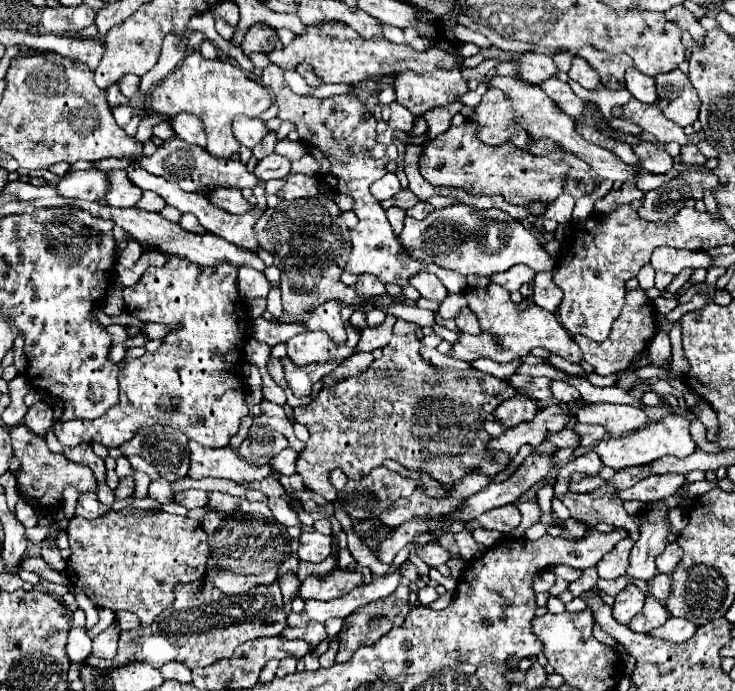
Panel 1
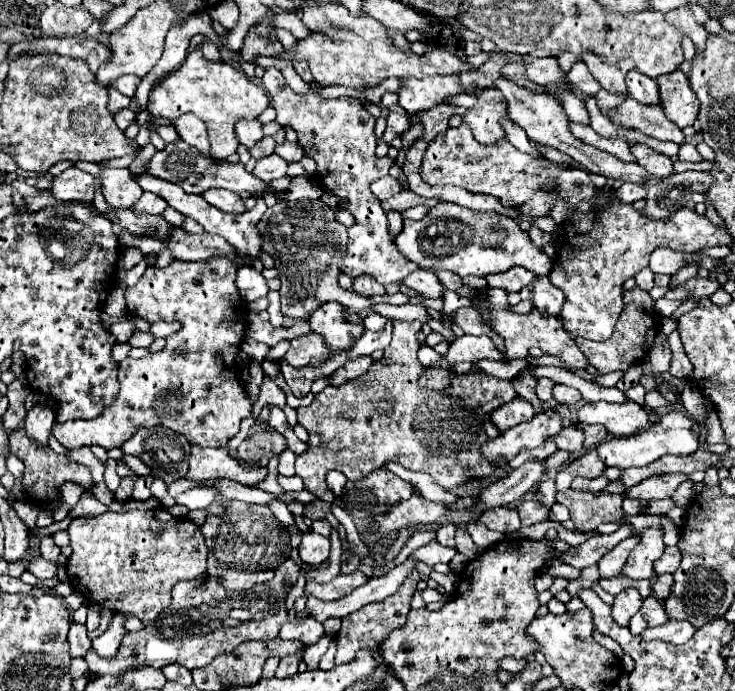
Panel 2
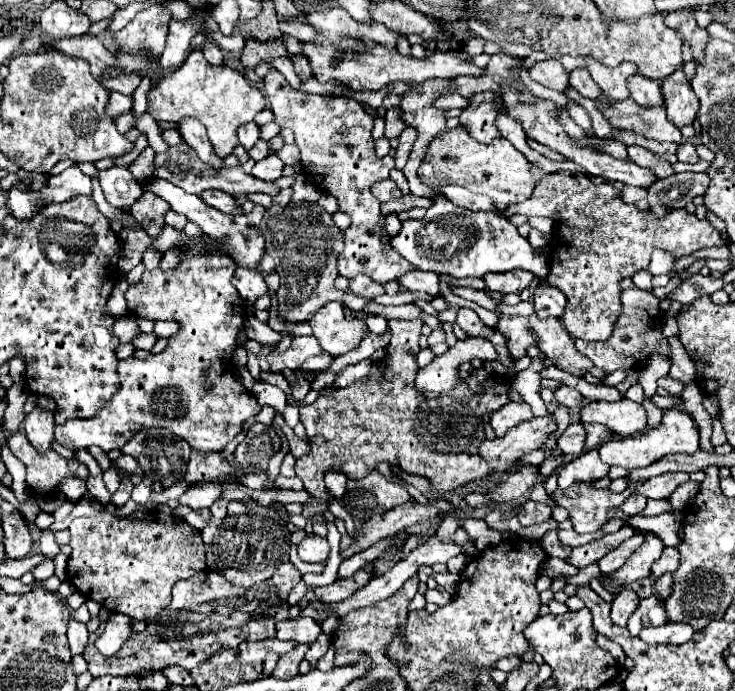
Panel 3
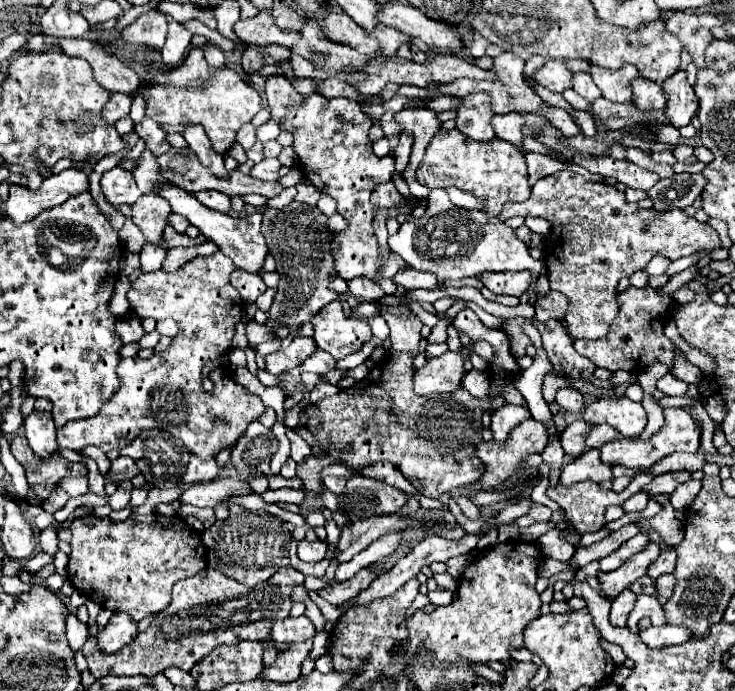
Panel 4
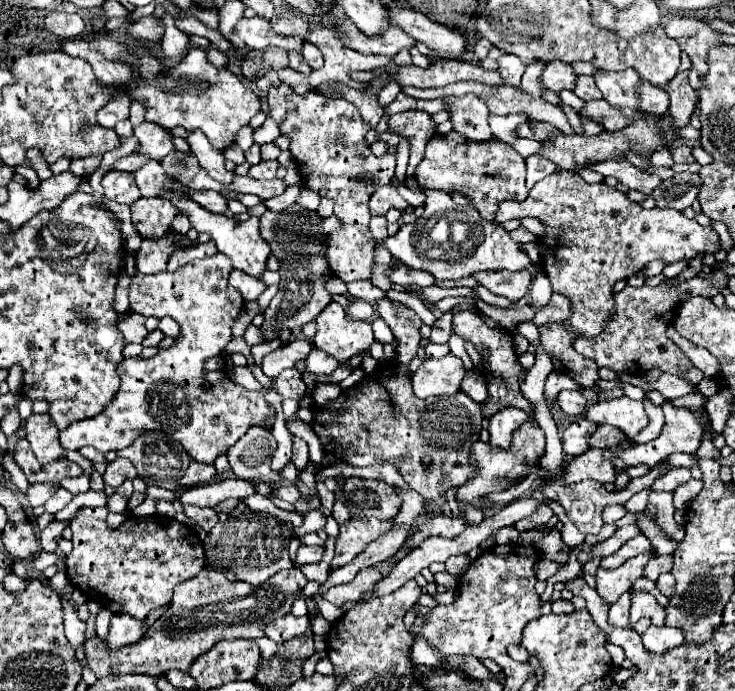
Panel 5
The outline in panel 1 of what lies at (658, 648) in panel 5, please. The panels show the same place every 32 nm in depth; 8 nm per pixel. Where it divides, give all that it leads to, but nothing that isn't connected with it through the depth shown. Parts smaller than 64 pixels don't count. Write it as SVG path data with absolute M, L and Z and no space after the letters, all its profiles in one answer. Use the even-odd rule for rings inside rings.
M668 618L668 622L664 626L654 628L646 634L664 638L664 640L672 640L676 644L676 642L686 642L694 632L696 632L696 626L692 622L688 622L686 618Z

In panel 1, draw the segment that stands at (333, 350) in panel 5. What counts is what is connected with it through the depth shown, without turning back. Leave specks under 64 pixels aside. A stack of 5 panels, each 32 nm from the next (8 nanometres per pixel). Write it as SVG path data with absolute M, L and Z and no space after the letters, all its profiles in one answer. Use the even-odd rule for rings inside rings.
M326 302L324 306L318 306L312 312L312 322L308 328L326 332L332 338L332 342L344 342L346 340L346 326L342 322L340 308L342 306L338 302Z

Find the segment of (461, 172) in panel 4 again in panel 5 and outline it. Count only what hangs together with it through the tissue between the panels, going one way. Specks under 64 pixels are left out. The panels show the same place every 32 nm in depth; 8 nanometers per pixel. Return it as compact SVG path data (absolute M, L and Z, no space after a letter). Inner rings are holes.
M450 132L446 136L436 134L434 140L428 140L424 160L416 168L416 180L422 188L466 196L484 220L494 220L498 202L528 198L526 162L512 150L512 146L504 142L472 142L458 132Z

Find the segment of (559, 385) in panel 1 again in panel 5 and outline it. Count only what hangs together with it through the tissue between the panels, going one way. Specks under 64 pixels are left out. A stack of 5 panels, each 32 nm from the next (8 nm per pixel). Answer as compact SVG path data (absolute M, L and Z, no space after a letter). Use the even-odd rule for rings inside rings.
M562 390L556 398L558 406L568 414L568 416L584 416L586 412L586 398L580 390Z

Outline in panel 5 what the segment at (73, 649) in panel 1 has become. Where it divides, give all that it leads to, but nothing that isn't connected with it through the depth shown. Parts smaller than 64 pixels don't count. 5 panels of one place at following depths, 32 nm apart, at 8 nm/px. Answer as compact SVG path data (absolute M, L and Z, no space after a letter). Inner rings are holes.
M60 600L62 610L64 610L64 626L66 626L66 638L74 648L84 644L84 632L86 632L86 622L82 622L76 614L76 606L70 600Z

